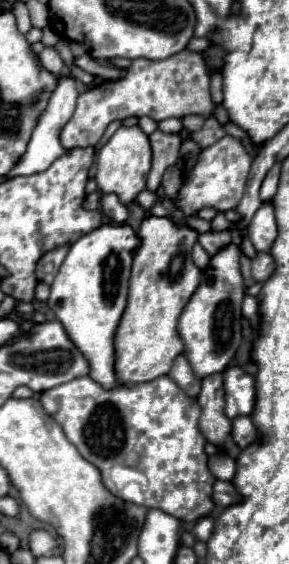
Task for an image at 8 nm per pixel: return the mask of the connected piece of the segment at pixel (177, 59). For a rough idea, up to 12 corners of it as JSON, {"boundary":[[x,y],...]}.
{"boundary":[[196,51],[134,59],[78,101],[64,149],[94,147],[112,121],[230,121]]}

